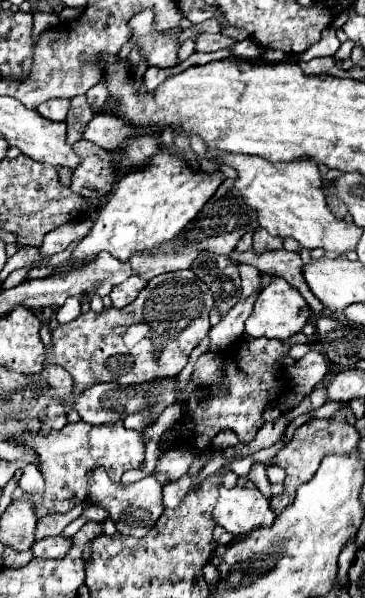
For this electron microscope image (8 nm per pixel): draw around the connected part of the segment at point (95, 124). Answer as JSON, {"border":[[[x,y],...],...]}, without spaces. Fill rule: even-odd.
{"border":[[[97,113],[83,131],[83,139],[107,151],[125,145],[125,141],[135,135],[137,133],[123,119],[119,119],[117,115],[109,115],[109,113]]]}

